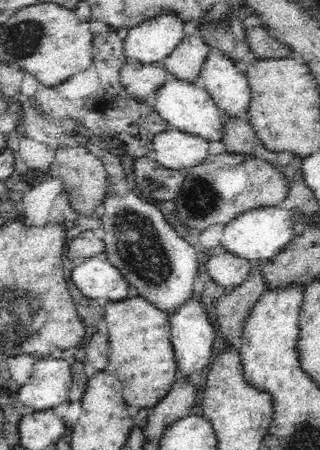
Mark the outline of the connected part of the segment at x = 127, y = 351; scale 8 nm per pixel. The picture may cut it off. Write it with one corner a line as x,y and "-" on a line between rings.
135,294
124,301
108,302
105,306
108,324
109,364
106,371
113,372
124,390
124,402
141,411
153,409
168,396
176,375
176,356
170,341
169,314
154,307

